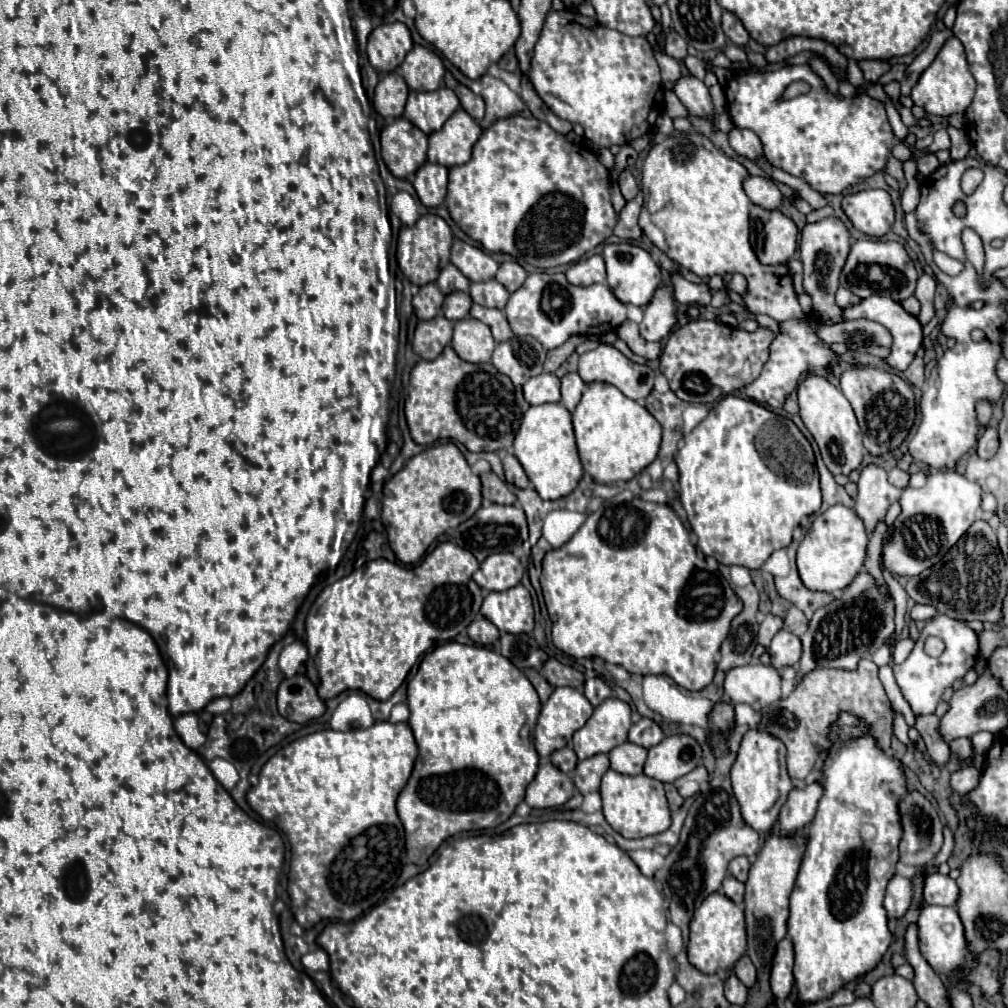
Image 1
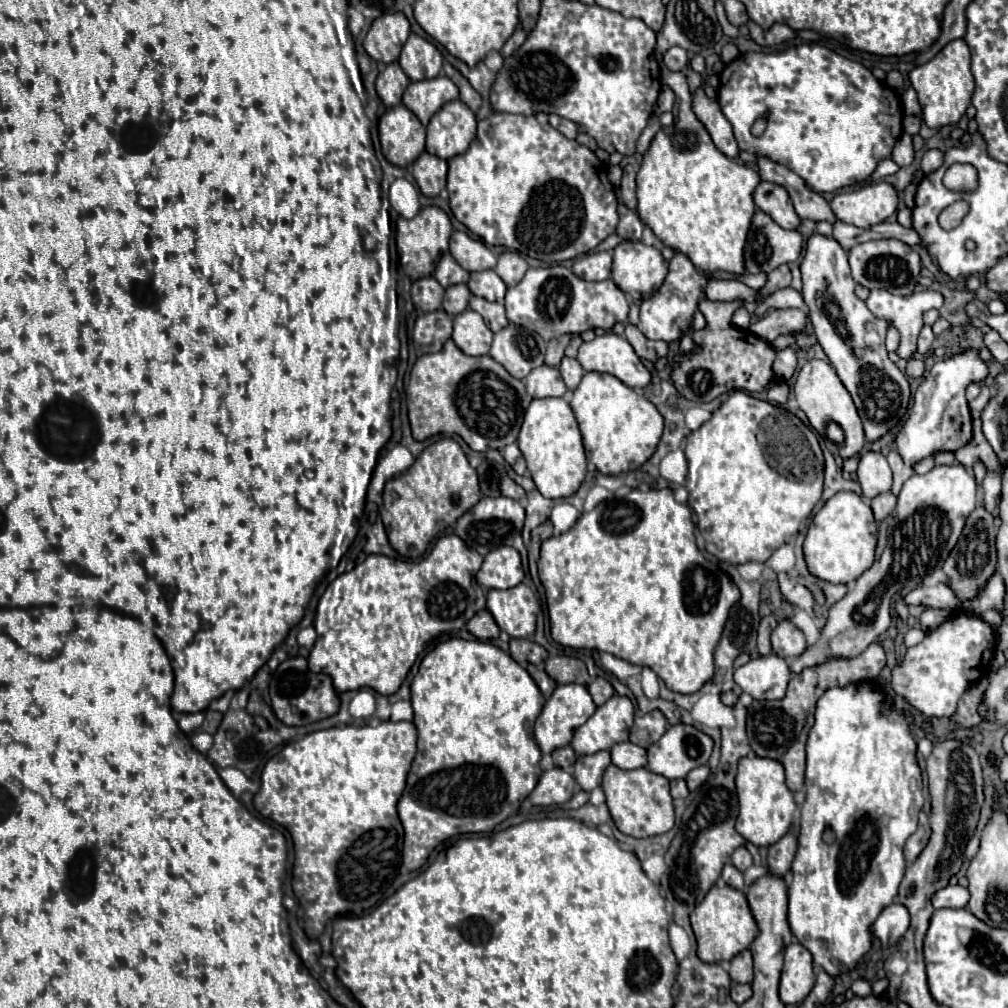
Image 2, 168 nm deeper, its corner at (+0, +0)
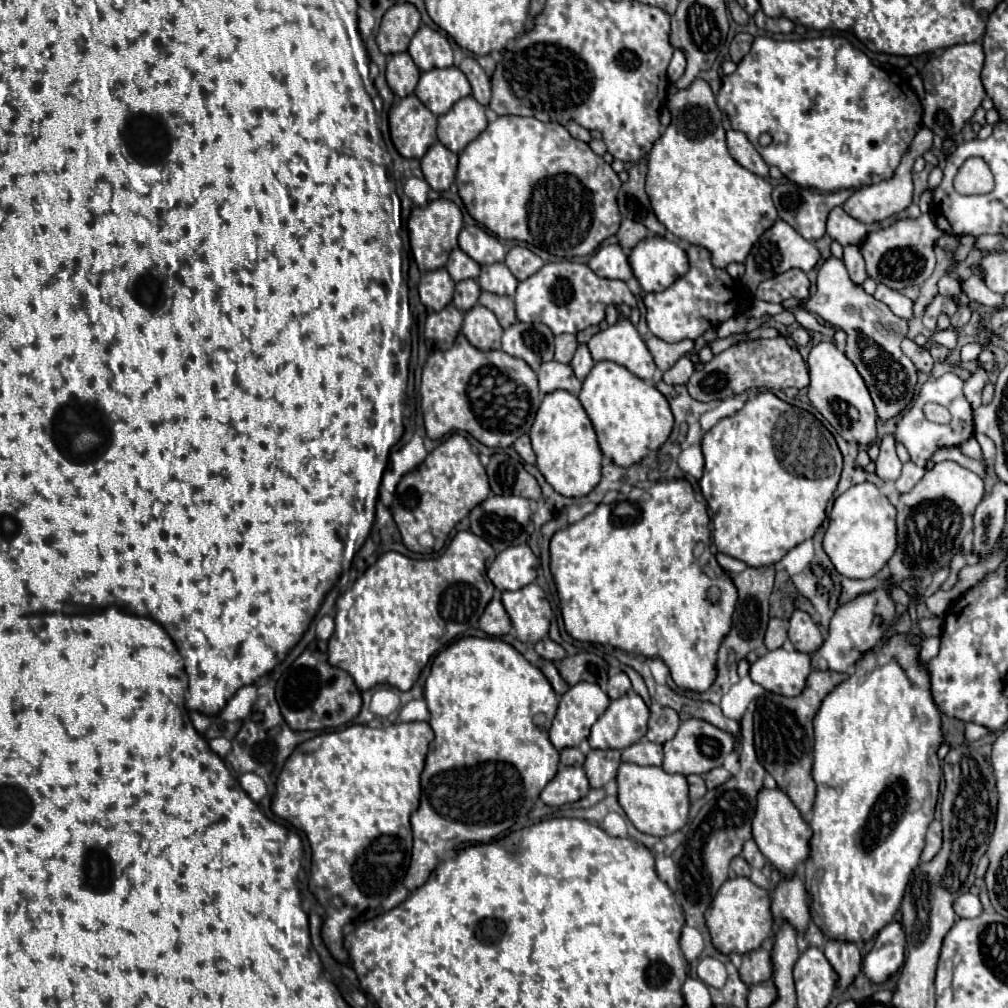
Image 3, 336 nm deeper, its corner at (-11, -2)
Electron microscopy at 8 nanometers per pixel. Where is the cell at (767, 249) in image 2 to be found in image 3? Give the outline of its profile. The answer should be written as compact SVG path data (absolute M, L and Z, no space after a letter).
M777 220L751 248L751 252L745 260L745 276L741 278L741 284L745 286L745 290L749 294L755 294L759 282L773 278L775 274L781 274L781 272L791 270L791 268L799 268L803 272L809 272L817 262L819 262L817 246L813 242L805 240L801 234L797 234L787 222Z

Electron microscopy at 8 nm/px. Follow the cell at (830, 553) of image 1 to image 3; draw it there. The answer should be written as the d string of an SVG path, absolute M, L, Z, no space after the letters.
M871 482L855 484L843 492L831 510L829 528L823 536L823 550L833 562L835 570L845 578L865 580L875 576L893 556L897 548L895 508Z

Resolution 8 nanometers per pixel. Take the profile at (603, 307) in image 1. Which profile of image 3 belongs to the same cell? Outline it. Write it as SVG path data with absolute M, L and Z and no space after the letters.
M563 260L563 262L551 262L551 264L545 264L539 272L535 272L533 276L529 276L527 280L519 282L515 291L515 308L517 308L517 318L521 322L543 322L547 324L553 334L577 334L589 326L597 326L605 320L605 310L607 306L623 306L627 304L629 308L635 308L637 306L637 300L635 296L631 294L631 290L627 288L627 284L623 280L607 280L607 278L599 278L593 270L587 268L587 264L579 264L579 262L569 262L569 260Z

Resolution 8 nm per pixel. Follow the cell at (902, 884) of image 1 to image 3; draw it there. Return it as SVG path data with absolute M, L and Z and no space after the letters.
M889 922L877 934L873 952L869 952L869 956L863 960L865 976L875 984L887 980L905 962L905 946L907 940L903 932L903 924Z

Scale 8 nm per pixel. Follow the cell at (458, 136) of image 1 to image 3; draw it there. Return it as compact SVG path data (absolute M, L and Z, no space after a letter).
M473 96L461 98L447 114L439 118L437 138L451 152L461 152L473 138L487 128L485 108Z

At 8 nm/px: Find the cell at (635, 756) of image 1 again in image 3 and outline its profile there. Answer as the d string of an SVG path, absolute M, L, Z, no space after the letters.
M641 740L631 744L621 752L623 762L633 762L637 766L661 766L663 762L663 748L649 740Z

